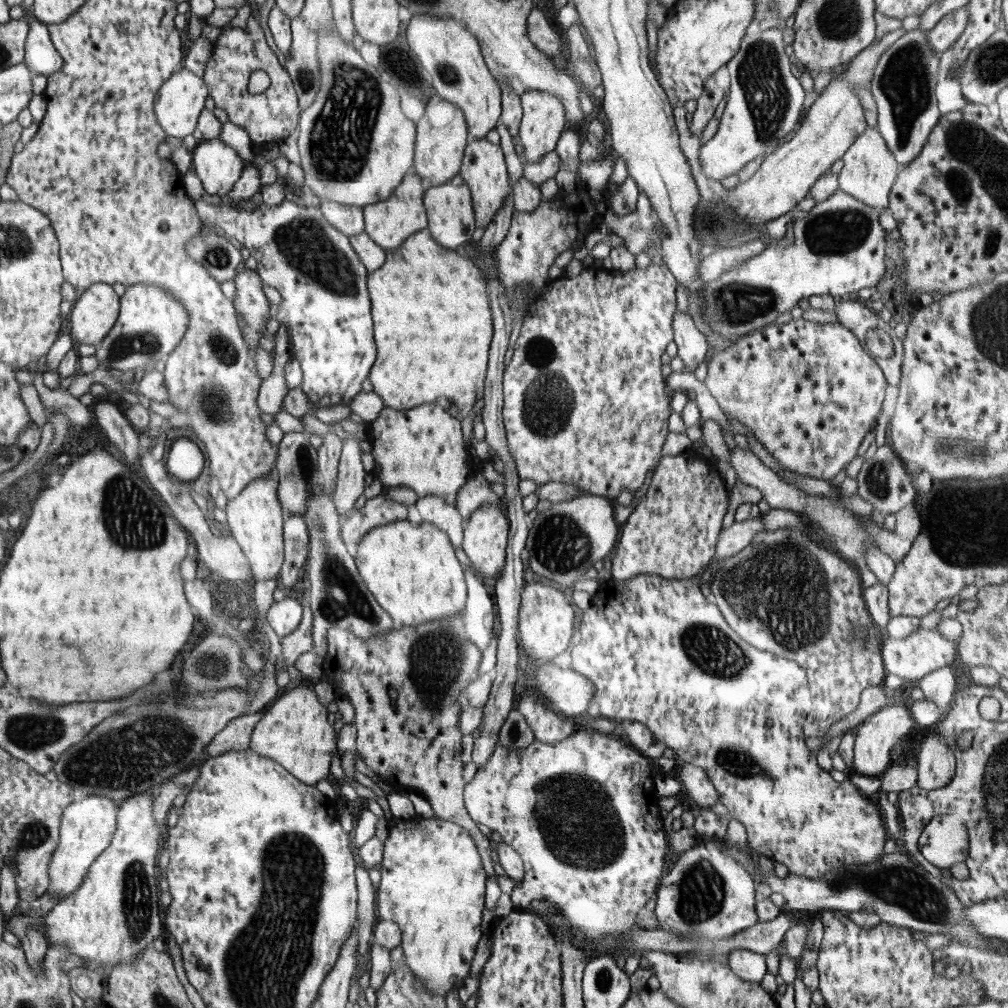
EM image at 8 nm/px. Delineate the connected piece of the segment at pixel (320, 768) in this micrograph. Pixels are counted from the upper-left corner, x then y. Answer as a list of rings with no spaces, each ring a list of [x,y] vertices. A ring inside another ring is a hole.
[[[312,685],[293,688],[264,709],[263,717],[252,731],[250,750],[277,761],[302,784],[316,786],[330,775],[330,763],[337,749],[336,732],[328,721],[328,711]]]

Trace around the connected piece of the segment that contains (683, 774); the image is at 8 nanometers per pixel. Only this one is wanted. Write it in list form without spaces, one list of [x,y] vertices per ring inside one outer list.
[[[686,763],[680,768],[677,780],[682,783],[685,793],[701,807],[711,808],[720,800],[717,790],[702,768]]]

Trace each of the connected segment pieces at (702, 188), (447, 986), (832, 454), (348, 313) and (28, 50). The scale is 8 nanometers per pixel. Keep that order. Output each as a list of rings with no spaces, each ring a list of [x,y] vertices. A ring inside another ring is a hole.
[[[904,28],[895,29],[861,50],[847,66],[847,69],[830,81],[804,114],[796,135],[790,141],[779,145],[774,153],[770,153],[764,159],[761,168],[758,168],[748,181],[740,182],[732,189],[724,188],[719,180],[711,179],[703,173],[699,160],[699,150],[703,145],[701,136],[691,133],[684,106],[676,105],[673,108],[673,115],[679,134],[679,147],[690,163],[702,200],[724,203],[735,214],[735,218],[740,218],[743,223],[750,222],[750,224],[762,224],[762,222],[774,220],[790,210],[795,210],[796,205],[804,200],[814,183],[829,172],[832,164],[836,160],[840,160],[845,151],[854,144],[856,137],[867,129],[868,124],[858,91],[866,84],[871,84],[876,65],[882,54],[904,33],[906,33]]]
[[[393,817],[389,822],[388,839],[383,844],[383,859],[380,864],[381,881],[376,889],[378,898],[375,898],[378,904],[378,913],[376,913],[378,921],[394,921],[398,923],[401,930],[401,944],[404,950],[404,958],[407,967],[411,968],[413,975],[427,988],[427,991],[432,991],[435,995],[446,996],[457,984],[460,984],[469,976],[470,963],[476,952],[478,940],[483,935],[482,928],[482,910],[485,908],[485,892],[486,892],[486,872],[482,866],[482,859],[478,852],[477,844],[470,836],[470,833],[463,829],[459,824],[452,821],[444,821],[438,817],[424,819],[415,817],[411,819],[397,819]]]
[[[792,319],[791,322],[782,325],[771,323],[766,327],[758,328],[752,333],[742,336],[723,351],[711,353],[707,361],[707,375],[704,382],[721,410],[730,418],[736,418],[738,422],[744,424],[781,466],[792,472],[826,481],[834,478],[836,474],[840,474],[842,469],[858,456],[858,448],[860,448],[862,440],[876,426],[876,420],[878,420],[889,386],[884,373],[882,373],[882,368],[876,363],[874,356],[872,358],[872,354],[860,343],[860,340],[848,328],[844,328],[839,323],[817,324],[816,322],[807,322],[804,319]]]
[[[284,199],[280,204],[269,207],[264,203],[251,211],[233,206],[221,207],[197,200],[198,216],[208,227],[218,226],[229,237],[236,238],[257,262],[256,273],[264,283],[275,288],[282,296],[280,305],[271,304],[272,317],[288,328],[292,358],[300,362],[304,377],[300,390],[306,394],[315,411],[322,406],[349,405],[362,392],[362,382],[369,377],[370,369],[377,357],[374,344],[374,328],[370,316],[370,294],[367,282],[370,272],[352,248],[349,236],[336,230],[328,223],[328,234],[306,234],[316,228],[323,214],[320,206],[308,207],[297,200]]]
[[[33,16],[26,17],[30,25],[28,38],[25,42],[26,66],[39,75],[49,77],[60,71],[64,62],[61,54],[52,46],[52,34],[48,34],[46,24]]]

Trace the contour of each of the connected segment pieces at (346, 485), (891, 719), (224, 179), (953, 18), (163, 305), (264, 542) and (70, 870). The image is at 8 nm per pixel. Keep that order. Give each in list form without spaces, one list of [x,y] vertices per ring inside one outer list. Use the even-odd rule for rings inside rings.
[[[347,433],[339,458],[336,487],[332,496],[342,517],[345,512],[354,508],[354,503],[366,488],[367,472],[362,466],[362,451],[358,440],[355,435]]]
[[[904,704],[884,707],[876,714],[869,716],[853,731],[854,759],[852,759],[852,766],[848,773],[866,775],[868,778],[882,776],[890,766],[890,758],[892,758],[890,752],[906,739],[906,735],[911,734],[915,725],[911,712],[904,707]]]
[[[220,139],[204,140],[192,151],[193,165],[208,194],[223,196],[233,190],[248,162]]]
[[[966,5],[943,16],[943,19],[927,33],[927,42],[935,50],[934,54],[939,56],[946,49],[950,49],[964,32],[968,21],[969,8]]]
[[[136,284],[126,287],[126,293],[121,299],[121,318],[107,335],[96,351],[100,366],[123,375],[128,370],[138,370],[140,356],[148,360],[158,361],[166,358],[182,340],[188,326],[188,315],[185,305],[178,301],[172,293],[158,288],[156,285]]]
[[[273,471],[265,478],[253,480],[236,498],[228,500],[225,508],[226,524],[232,532],[234,542],[241,546],[247,556],[256,582],[278,578],[285,559],[284,538],[282,538],[284,518],[280,510],[281,499],[277,495],[278,485],[276,473]]]
[[[86,795],[75,798],[62,814],[60,820],[60,842],[52,860],[48,864],[48,876],[50,876],[49,892],[57,894],[59,900],[72,894],[84,883],[89,874],[90,865],[113,842],[114,830],[116,830],[116,802],[104,796]]]

